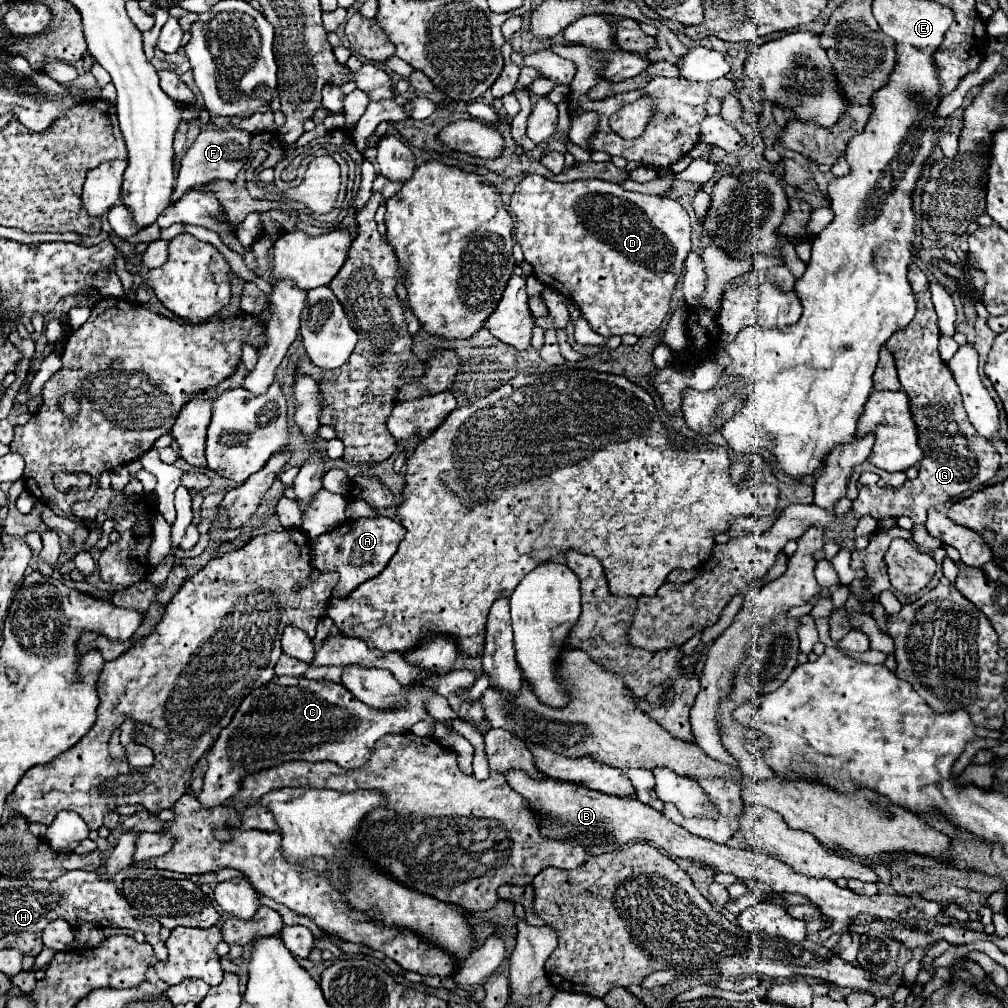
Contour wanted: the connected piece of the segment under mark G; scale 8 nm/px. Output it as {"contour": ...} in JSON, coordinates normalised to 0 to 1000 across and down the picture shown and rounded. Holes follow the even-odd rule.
{"contour":[[[911,263],[901,265],[901,279],[907,287],[911,309],[909,314],[895,326],[891,326],[881,338],[879,344],[887,350],[891,374],[895,386],[901,390],[905,400],[905,410],[909,412],[909,422],[913,424],[913,441],[917,443],[917,455],[911,461],[911,473],[899,477],[895,483],[871,483],[873,473],[864,468],[856,468],[852,478],[856,481],[851,495],[845,499],[849,513],[865,511],[867,515],[875,513],[893,513],[899,511],[907,517],[907,521],[917,521],[921,515],[921,505],[937,501],[950,493],[952,489],[964,485],[966,481],[976,481],[982,477],[990,463],[992,453],[976,453],[972,443],[968,441],[968,426],[958,414],[954,404],[954,394],[950,382],[944,374],[944,368],[935,358],[931,350],[933,326],[931,313],[923,297],[923,279],[913,269]],[[938,422],[948,422],[948,428],[938,428]]]}

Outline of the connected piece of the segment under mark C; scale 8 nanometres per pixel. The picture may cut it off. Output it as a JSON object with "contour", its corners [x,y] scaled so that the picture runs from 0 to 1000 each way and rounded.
{"contour":[[[288,670],[272,672],[262,682],[242,691],[234,709],[230,711],[230,717],[222,721],[222,725],[218,727],[218,731],[206,745],[206,765],[202,769],[202,783],[196,789],[198,799],[216,801],[238,785],[240,773],[244,769],[268,763],[278,757],[294,755],[294,753],[296,755],[331,755],[341,763],[361,761],[361,757],[365,757],[371,745],[371,739],[377,731],[385,727],[405,727],[411,717],[425,713],[423,695],[431,691],[433,686],[417,676],[403,680],[401,686],[403,686],[403,695],[405,695],[403,701],[375,705],[365,699],[359,699],[359,695],[355,695],[349,688],[343,688],[341,680],[331,678],[331,676],[308,676],[302,672],[288,672]]]}

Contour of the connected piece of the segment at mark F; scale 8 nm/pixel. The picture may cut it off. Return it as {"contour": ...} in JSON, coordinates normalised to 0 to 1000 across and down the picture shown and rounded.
{"contour":[[[234,126],[224,128],[224,130],[216,130],[216,128],[200,130],[194,136],[194,140],[190,142],[190,146],[181,156],[181,164],[179,164],[177,178],[175,178],[170,195],[171,199],[175,199],[179,193],[183,193],[183,189],[194,186],[194,184],[208,182],[212,178],[232,180],[236,170],[242,166],[240,162],[244,162],[244,158],[248,156],[248,138],[250,138],[250,132],[246,132],[244,128],[234,128]]]}

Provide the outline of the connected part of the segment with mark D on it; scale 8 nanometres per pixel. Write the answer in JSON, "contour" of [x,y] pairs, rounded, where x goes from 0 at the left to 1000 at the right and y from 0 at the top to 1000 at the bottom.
{"contour":[[[522,174],[512,184],[506,205],[512,211],[512,237],[530,265],[530,273],[540,283],[563,293],[591,330],[597,334],[619,330],[641,334],[655,324],[677,261],[685,251],[685,215],[673,199],[619,189],[615,184],[595,178],[552,182],[538,174]]]}

